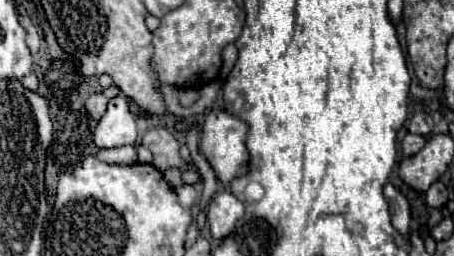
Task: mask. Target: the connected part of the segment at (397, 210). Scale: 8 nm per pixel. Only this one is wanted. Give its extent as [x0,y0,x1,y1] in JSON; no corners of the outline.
[383,183,411,237]

